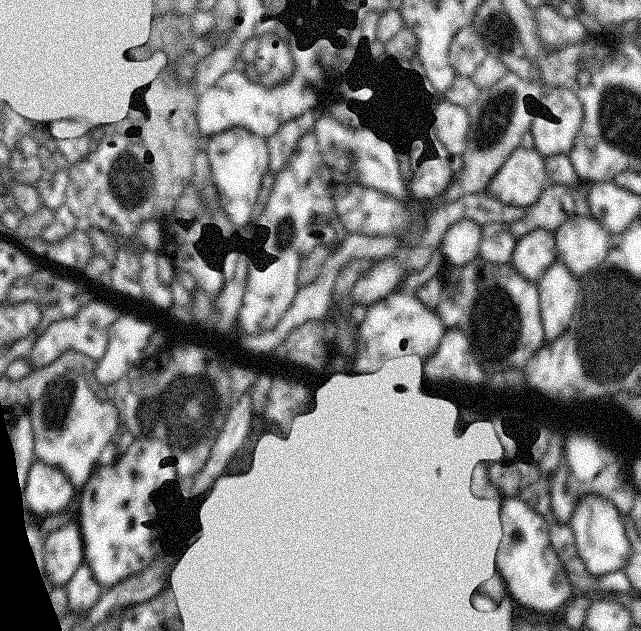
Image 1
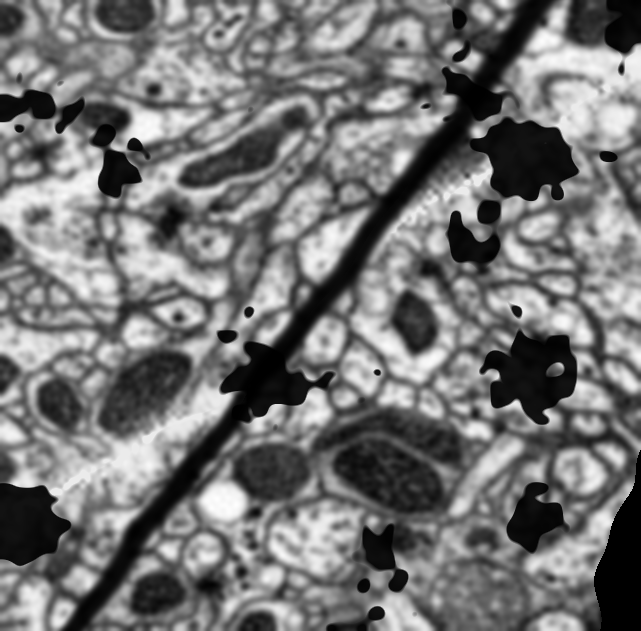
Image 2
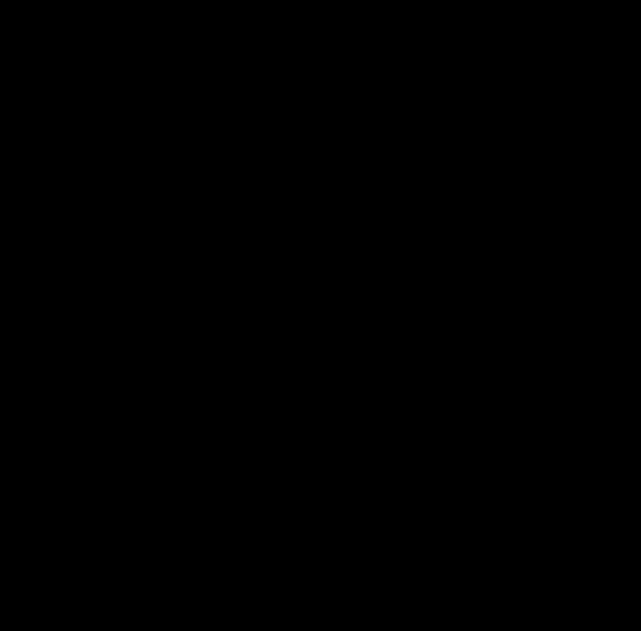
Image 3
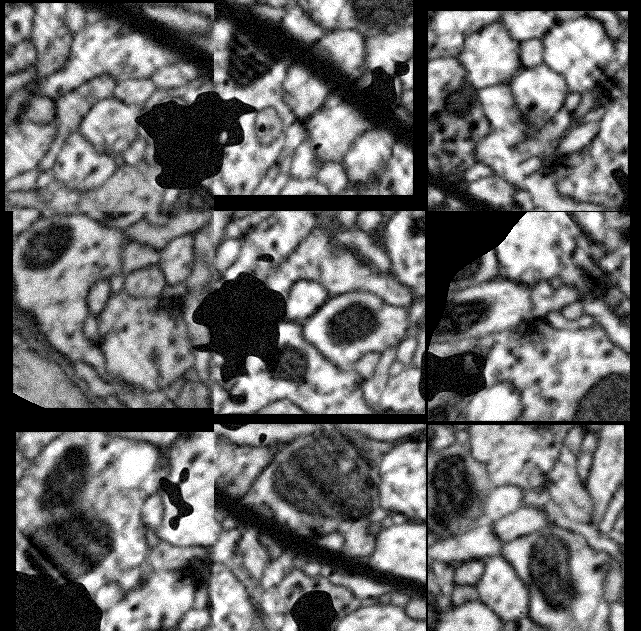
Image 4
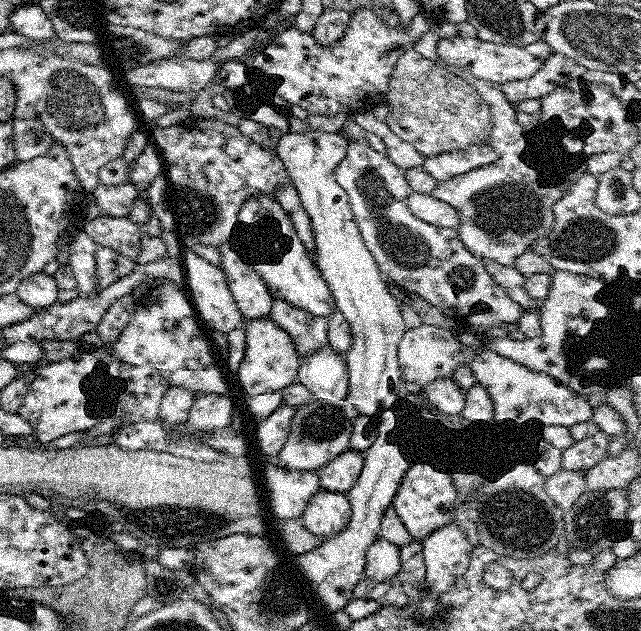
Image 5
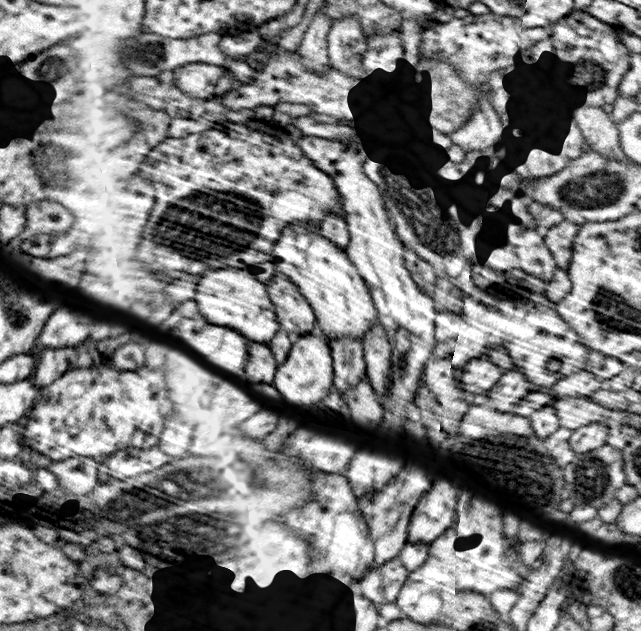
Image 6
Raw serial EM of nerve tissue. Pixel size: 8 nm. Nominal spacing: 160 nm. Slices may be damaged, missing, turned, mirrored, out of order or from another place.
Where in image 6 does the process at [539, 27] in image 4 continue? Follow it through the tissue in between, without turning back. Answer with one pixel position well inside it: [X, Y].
[260, 367]

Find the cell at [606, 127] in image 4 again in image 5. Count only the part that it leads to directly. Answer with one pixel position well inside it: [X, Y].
[192, 180]

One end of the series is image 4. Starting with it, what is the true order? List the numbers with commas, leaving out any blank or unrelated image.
4, 1, 2, 6, 5

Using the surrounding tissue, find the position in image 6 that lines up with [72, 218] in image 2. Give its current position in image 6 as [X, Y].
[598, 300]

